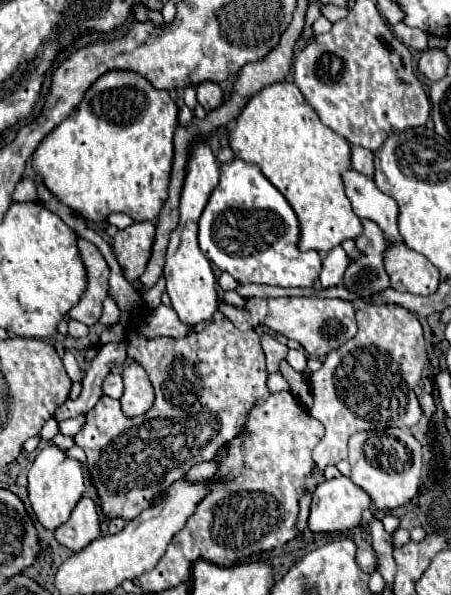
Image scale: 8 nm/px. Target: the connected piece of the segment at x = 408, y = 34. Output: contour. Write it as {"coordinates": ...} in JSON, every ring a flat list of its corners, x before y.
{"coordinates":[[398,22,398,24,394,24,394,34,396,34,408,48,414,48,414,50,424,50,424,48,426,48,426,38,428,38,428,34,422,32,420,28,410,28,410,26,406,26,404,22]]}

